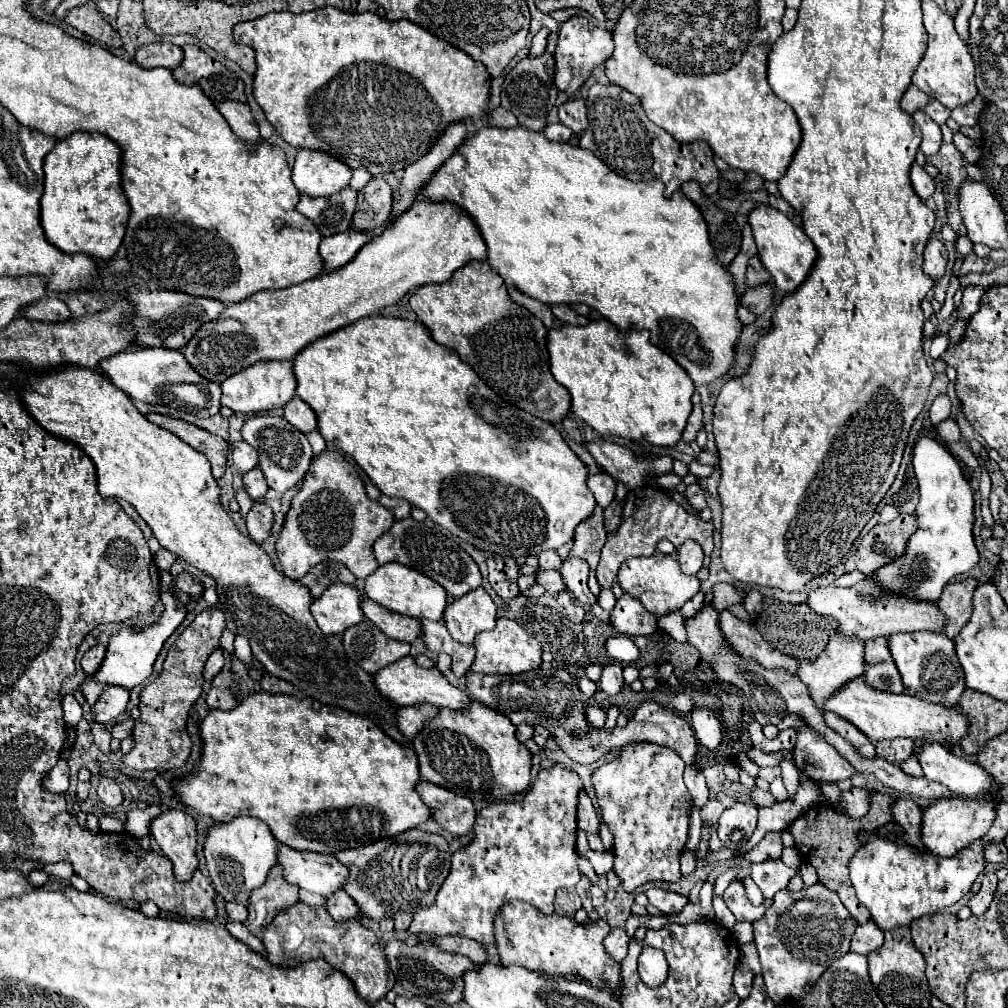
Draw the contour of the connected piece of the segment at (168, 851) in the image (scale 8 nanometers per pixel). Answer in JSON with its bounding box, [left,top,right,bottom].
[150,810,198,882]

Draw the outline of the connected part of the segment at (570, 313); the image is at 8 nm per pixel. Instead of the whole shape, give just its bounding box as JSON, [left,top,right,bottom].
[550,304,586,326]

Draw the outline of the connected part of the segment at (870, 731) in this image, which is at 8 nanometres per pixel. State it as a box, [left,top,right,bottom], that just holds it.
[824,678,970,746]

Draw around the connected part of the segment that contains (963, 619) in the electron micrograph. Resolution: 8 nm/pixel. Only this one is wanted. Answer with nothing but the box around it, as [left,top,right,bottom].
[938,578,978,640]

